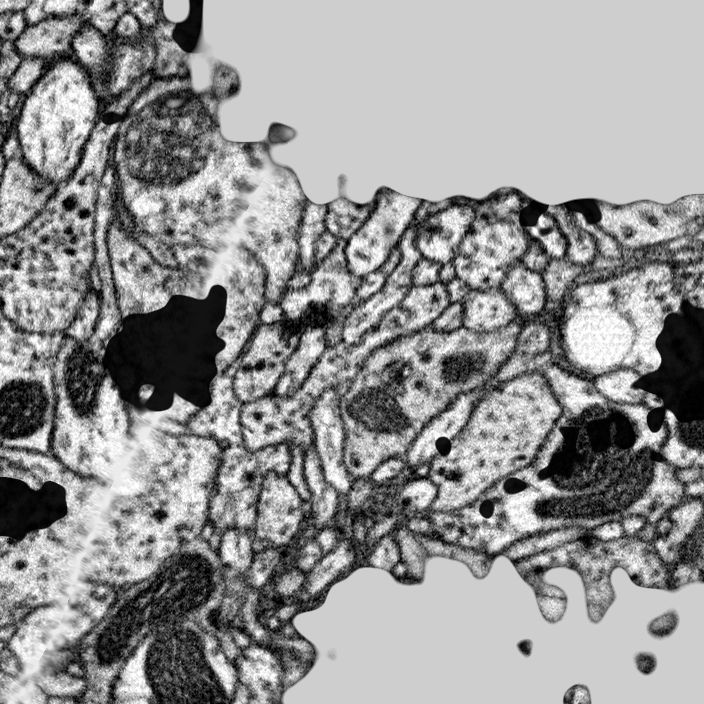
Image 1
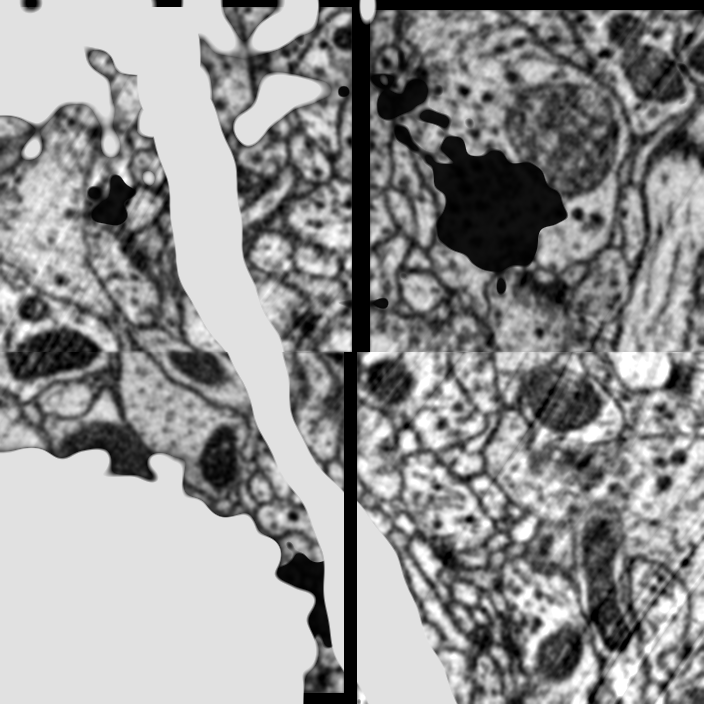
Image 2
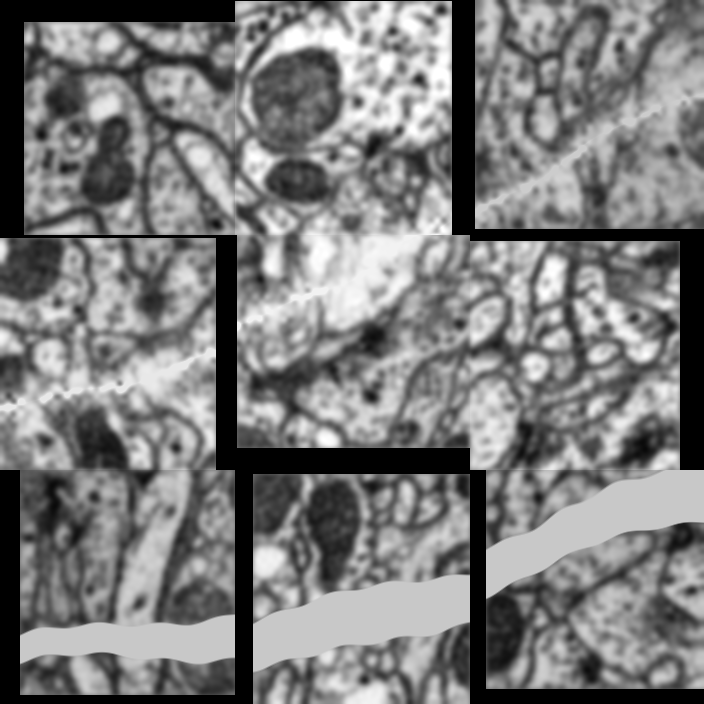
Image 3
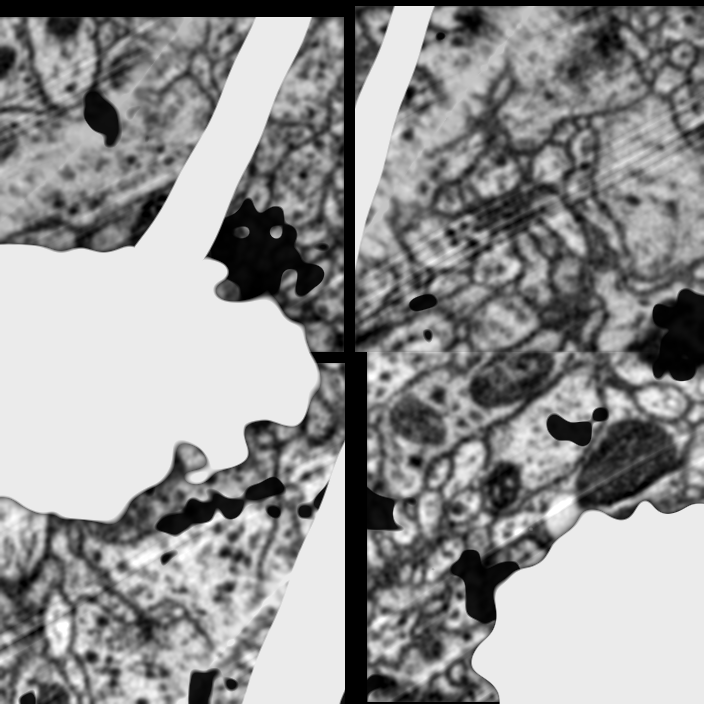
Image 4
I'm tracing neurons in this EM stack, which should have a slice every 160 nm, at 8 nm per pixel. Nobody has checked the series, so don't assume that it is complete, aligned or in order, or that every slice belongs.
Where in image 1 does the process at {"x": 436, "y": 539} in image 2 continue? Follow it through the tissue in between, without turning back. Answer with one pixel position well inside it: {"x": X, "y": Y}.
{"x": 280, "y": 513}

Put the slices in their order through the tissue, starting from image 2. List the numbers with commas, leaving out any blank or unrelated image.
2, 4, 1, 3

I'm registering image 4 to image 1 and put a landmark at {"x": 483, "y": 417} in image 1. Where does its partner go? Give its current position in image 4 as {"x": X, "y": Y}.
{"x": 523, "y": 430}

